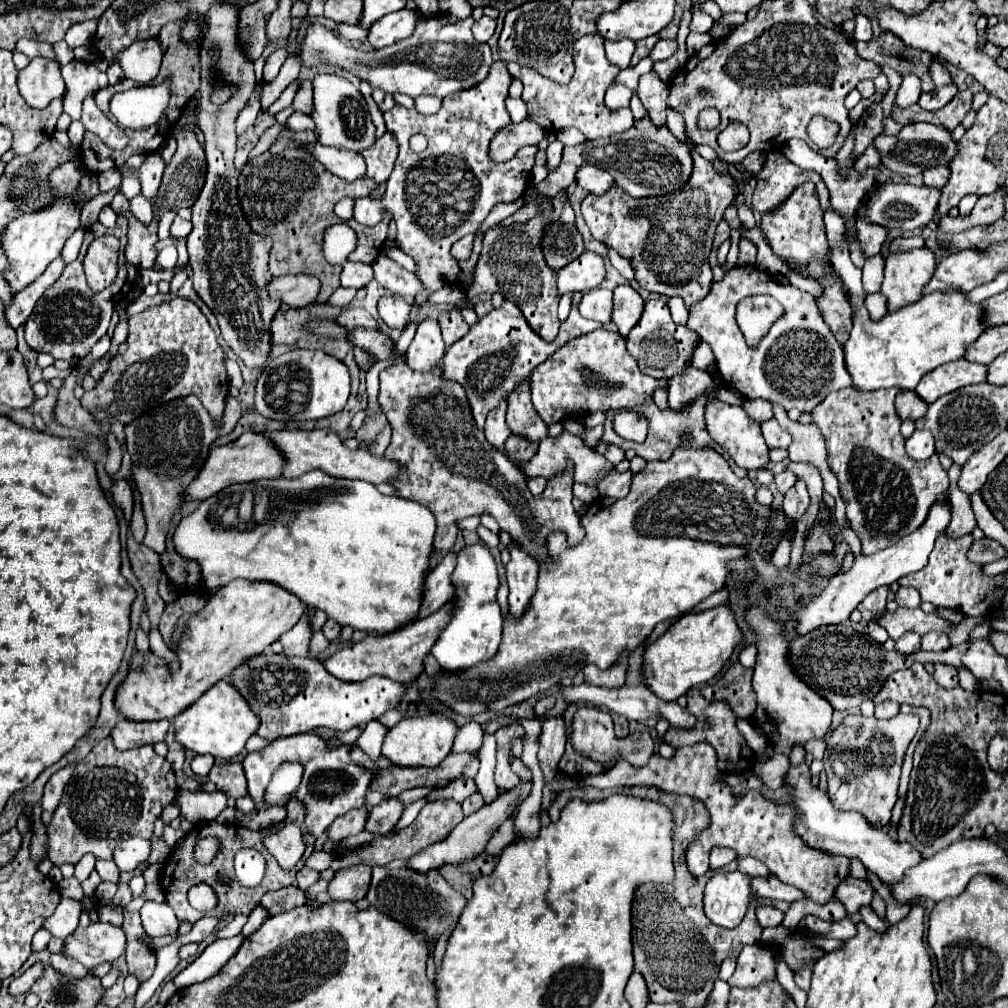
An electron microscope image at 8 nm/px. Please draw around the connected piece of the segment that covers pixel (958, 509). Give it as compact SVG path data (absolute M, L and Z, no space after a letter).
M953 464L948 470L948 476L950 478L950 504L952 504L952 522L946 530L946 534L950 538L960 538L964 534L970 534L974 528L976 528L976 518L974 518L974 512L972 512L972 506L970 506L970 496L964 494L962 490L958 490L956 482L958 482L961 468L956 464Z

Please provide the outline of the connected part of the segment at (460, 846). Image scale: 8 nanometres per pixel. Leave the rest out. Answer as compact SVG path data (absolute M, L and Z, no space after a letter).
M520 784L520 790L516 788L516 790L510 790L510 792L504 792L504 794L500 794L492 804L488 804L488 806L484 806L484 808L480 808L478 812L474 812L474 814L470 814L470 816L466 816L442 842L436 842L434 846L430 846L430 848L426 848L426 850L422 850L420 854L414 854L414 856L410 856L408 860L406 860L406 868L410 868L410 870L414 870L414 872L420 872L420 874L428 874L430 870L438 870L440 866L444 866L444 864L450 864L450 866L460 866L462 862L470 862L470 860L474 860L478 854L482 854L484 852L484 846L486 846L486 842L490 840L490 836L500 828L500 824L512 814L512 810L516 808L516 804L518 802L522 802L526 796L528 796L528 792L530 792L530 786L532 784Z

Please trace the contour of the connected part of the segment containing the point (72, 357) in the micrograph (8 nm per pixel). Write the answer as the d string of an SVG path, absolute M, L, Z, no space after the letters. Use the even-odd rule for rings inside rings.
M118 218L118 224L114 230L104 228L100 222L96 222L94 226L90 226L84 234L84 246L80 256L68 264L62 272L62 276L54 282L54 286L50 286L44 296L38 300L34 314L28 318L26 322L26 342L32 350L36 352L48 352L52 354L56 360L66 360L70 366L76 366L80 362L80 358L84 358L88 354L88 350L106 334L114 306L130 292L134 278L138 272L134 272L134 268L128 266L126 258L124 258L124 246L126 246L126 218ZM104 234L114 234L122 248L120 248L120 258L118 258L118 280L114 280L110 284L110 288L106 288L100 294L94 294L88 286L86 286L86 276L84 276L84 268L82 268L82 260L84 260L84 250L90 244L92 238L96 236L104 236Z

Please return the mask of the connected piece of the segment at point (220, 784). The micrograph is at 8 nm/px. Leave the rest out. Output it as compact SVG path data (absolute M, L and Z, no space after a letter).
M226 762L226 764L216 764L210 774L208 780L216 784L216 788L220 792L224 792L226 796L232 798L240 798L246 796L246 778L244 778L244 770L240 762Z

